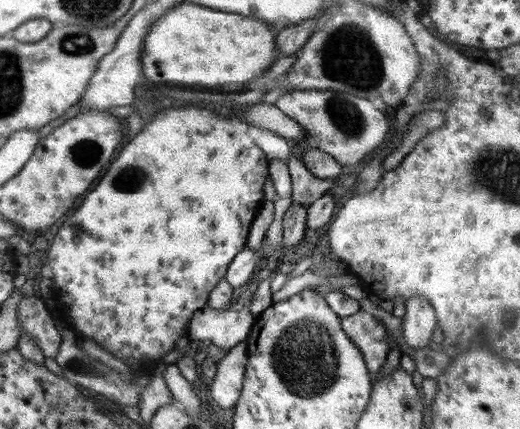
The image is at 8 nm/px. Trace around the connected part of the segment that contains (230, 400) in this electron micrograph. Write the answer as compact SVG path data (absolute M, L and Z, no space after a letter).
M237 343L218 363L214 364L211 398L220 408L233 409L242 391L247 364L247 343Z

